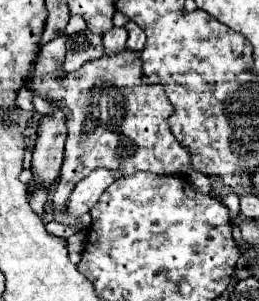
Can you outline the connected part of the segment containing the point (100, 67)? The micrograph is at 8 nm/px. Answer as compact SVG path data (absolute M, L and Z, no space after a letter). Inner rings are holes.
M42 46L36 60L36 74L32 80L32 90L42 92L44 98L52 98L66 114L68 140L66 154L60 172L60 182L54 190L54 222L64 226L74 226L78 219L68 216L64 207L74 186L86 178L94 168L118 168L118 176L128 176L140 170L154 174L192 174L190 152L174 140L170 132L168 118L174 108L166 100L162 84L144 84L142 78L142 58L140 52L124 50L116 56L102 56L98 60L86 62L80 70L66 74L62 80L50 78L50 70L58 70L62 62L60 46Z

